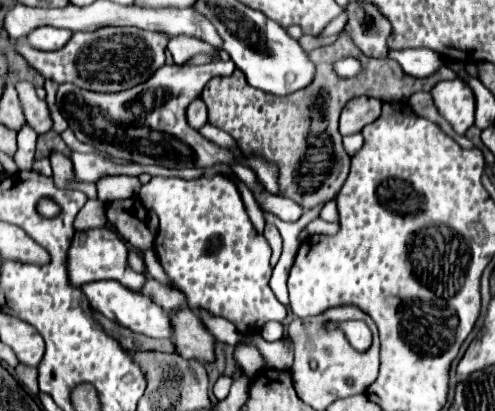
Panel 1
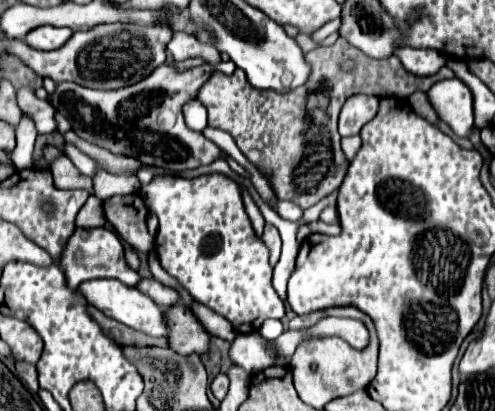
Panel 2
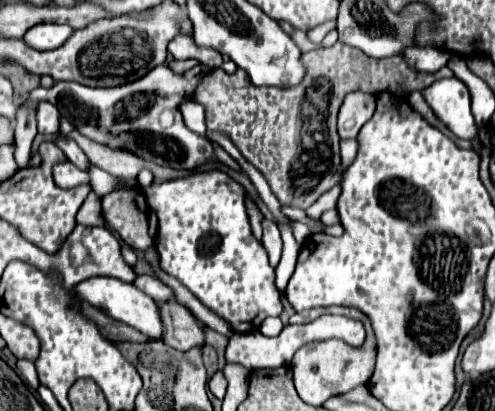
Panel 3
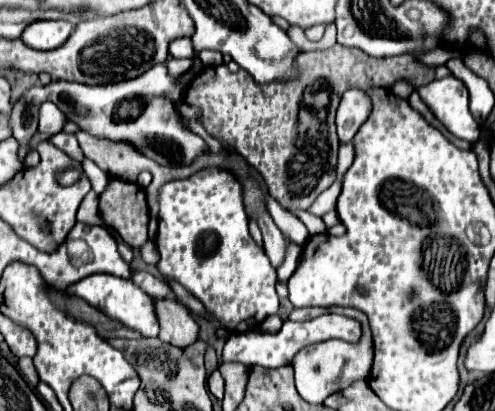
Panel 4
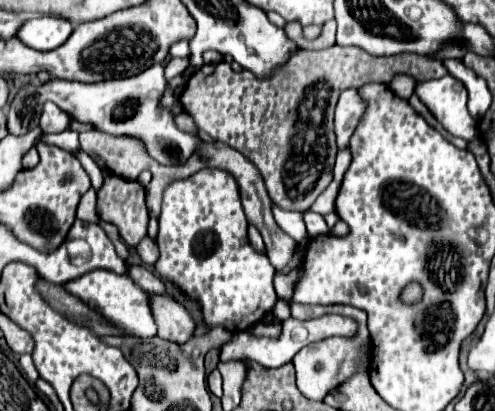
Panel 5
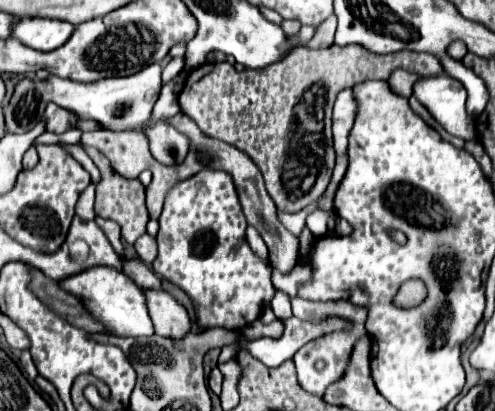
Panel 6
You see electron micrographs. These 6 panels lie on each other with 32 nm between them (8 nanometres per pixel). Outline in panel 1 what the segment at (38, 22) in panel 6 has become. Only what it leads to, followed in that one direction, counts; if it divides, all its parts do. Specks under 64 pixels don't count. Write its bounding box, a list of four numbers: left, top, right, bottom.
[28,26,72,50]

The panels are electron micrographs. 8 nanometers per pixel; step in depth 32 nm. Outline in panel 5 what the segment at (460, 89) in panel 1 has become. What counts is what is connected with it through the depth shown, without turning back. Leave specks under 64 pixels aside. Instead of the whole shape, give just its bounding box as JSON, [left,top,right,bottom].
[414,74,478,142]

